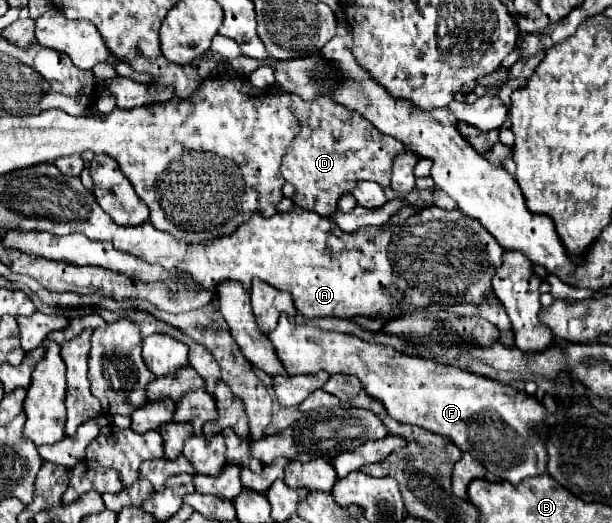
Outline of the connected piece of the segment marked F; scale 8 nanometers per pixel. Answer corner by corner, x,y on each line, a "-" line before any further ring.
285,314
269,334
269,340
289,374
317,374
325,370
329,374
357,376
367,394
383,402
391,418
449,436
463,452
473,454
489,472
503,480
519,484
527,476
545,474
545,406
535,396
455,366
437,366
397,352
391,346
365,342
351,334
325,332
311,324
293,326

